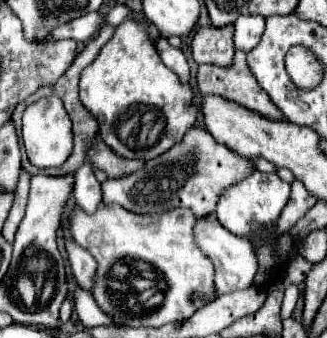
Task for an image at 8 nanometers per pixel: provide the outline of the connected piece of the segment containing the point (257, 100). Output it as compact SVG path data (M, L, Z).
M236 53L230 67L200 65L198 91L202 95L220 95L270 119L284 119L282 113L278 113L278 107L270 101L270 97L266 97L256 77L250 73L246 53Z

